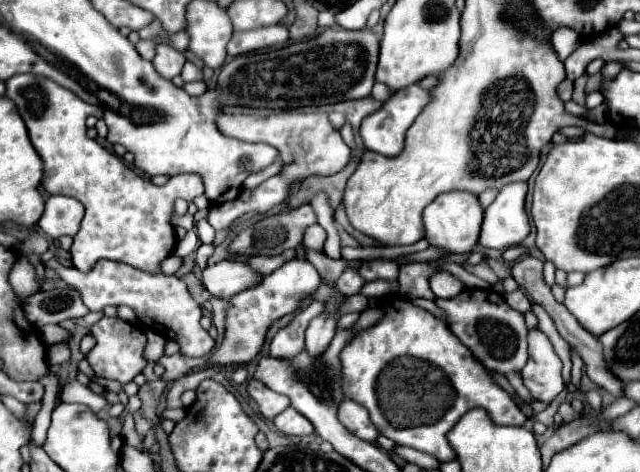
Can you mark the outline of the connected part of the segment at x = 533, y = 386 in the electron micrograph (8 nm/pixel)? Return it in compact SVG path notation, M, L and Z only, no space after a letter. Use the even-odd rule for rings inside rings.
M539 329L529 331L529 361L521 371L531 397L551 403L563 391L561 359L555 355L551 341Z

